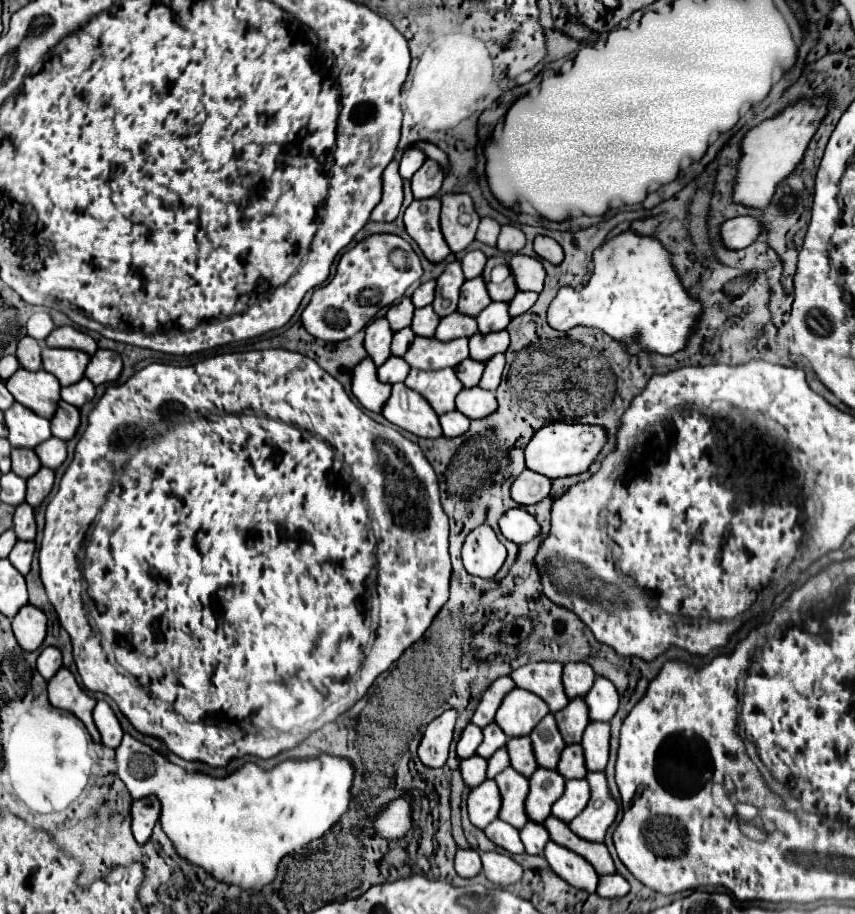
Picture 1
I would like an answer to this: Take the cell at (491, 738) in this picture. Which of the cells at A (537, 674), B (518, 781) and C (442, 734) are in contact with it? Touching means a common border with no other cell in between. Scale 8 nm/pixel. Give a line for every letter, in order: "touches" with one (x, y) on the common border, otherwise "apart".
A: apart
B: apart
C: apart

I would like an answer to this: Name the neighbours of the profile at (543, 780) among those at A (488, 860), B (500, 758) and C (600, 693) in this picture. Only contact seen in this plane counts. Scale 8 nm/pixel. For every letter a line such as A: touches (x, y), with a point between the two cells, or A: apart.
A: apart
B: apart
C: apart

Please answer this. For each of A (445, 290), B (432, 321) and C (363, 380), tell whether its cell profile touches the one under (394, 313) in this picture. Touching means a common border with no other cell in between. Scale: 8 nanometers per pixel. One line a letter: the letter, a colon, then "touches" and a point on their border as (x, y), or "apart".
A: apart
B: touches (412, 317)
C: apart

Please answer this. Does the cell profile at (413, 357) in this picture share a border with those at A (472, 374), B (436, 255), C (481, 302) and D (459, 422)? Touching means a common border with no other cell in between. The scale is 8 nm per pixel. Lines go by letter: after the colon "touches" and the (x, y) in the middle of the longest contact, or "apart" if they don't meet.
A: touches (461, 362)
B: apart
C: apart
D: apart

